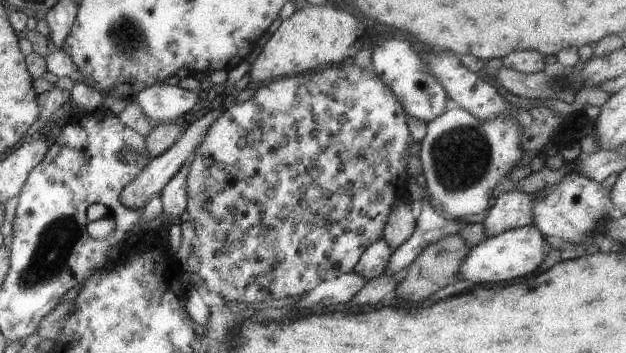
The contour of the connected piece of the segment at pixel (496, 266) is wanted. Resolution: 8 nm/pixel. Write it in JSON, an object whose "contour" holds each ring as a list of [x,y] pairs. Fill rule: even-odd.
{"contour":[[[525,225],[500,232],[497,236],[487,237],[479,244],[473,245],[470,252],[463,259],[459,267],[459,278],[463,278],[475,286],[481,284],[495,284],[495,282],[509,282],[513,278],[521,278],[533,272],[545,258],[543,254],[543,236],[535,225]]]}

